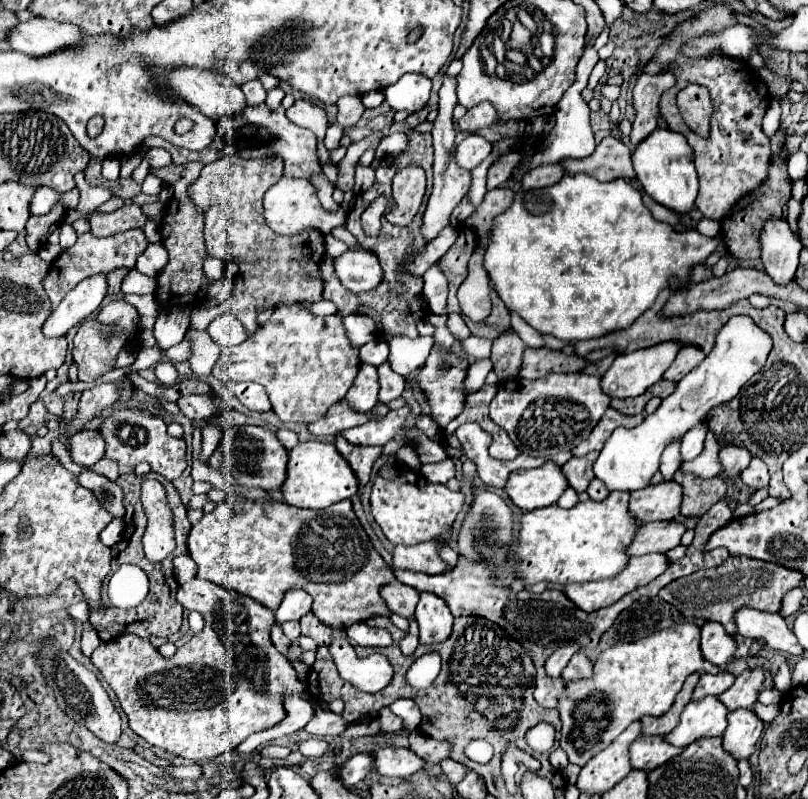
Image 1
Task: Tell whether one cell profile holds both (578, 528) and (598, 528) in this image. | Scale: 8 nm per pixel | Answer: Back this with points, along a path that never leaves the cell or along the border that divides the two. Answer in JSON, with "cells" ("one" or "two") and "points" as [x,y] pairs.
{"cells":"one","points":[[588,535]]}

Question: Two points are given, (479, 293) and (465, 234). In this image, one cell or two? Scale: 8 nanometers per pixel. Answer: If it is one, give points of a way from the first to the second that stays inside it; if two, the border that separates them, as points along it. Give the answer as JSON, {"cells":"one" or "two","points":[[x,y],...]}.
{"cells":"two","points":[[460,306],[456,294],[459,286],[467,278],[471,255],[475,252],[479,243]]}

